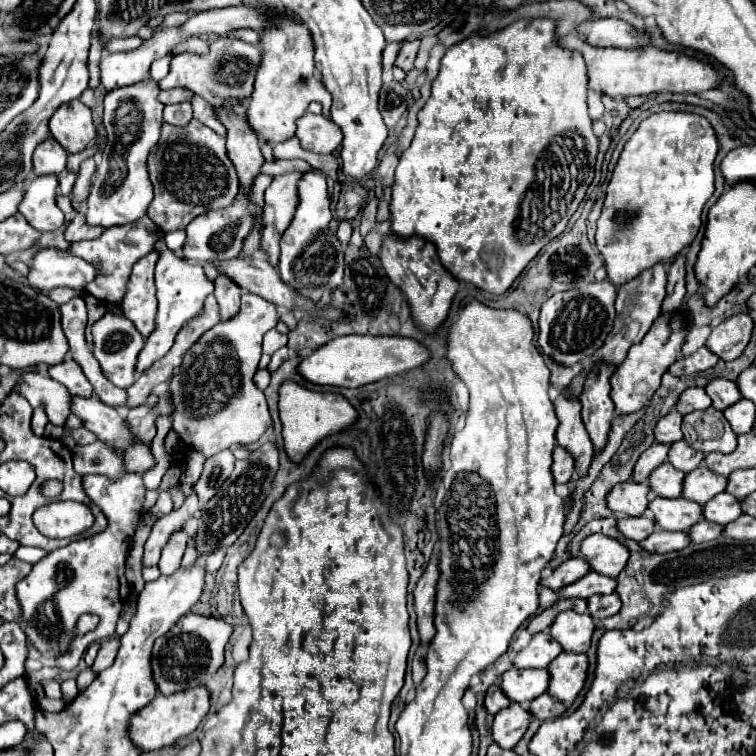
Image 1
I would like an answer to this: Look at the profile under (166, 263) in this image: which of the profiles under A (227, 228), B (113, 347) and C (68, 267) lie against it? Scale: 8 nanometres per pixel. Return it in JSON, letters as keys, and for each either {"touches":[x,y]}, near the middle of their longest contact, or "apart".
{"A":{"touches":[189,261]},"B":{"touches":[138,356]},"C":"apart"}

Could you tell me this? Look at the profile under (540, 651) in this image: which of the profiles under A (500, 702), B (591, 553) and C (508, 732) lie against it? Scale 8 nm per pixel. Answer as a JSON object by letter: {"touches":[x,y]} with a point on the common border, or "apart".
{"A":"apart","B":"apart","C":"apart"}

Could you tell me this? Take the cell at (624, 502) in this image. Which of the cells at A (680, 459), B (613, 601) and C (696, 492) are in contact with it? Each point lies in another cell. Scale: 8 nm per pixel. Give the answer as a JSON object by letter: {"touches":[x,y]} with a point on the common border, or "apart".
{"A":"apart","B":"apart","C":"apart"}

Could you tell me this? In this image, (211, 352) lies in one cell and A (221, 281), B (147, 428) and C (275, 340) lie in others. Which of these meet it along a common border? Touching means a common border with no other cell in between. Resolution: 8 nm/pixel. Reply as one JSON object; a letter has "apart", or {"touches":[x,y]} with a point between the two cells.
{"A":{"touches":[235,311]},"B":{"touches":[170,405]},"C":{"touches":[263,337]}}

